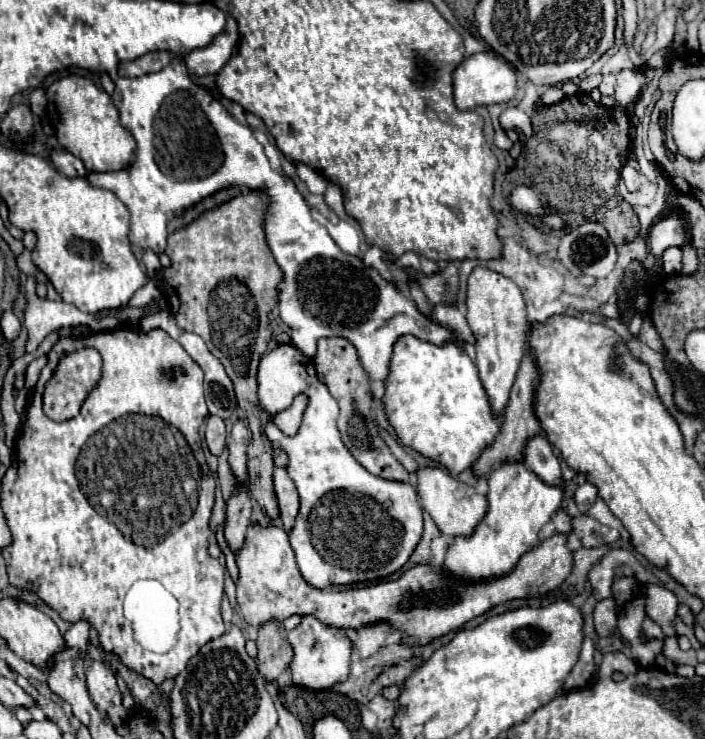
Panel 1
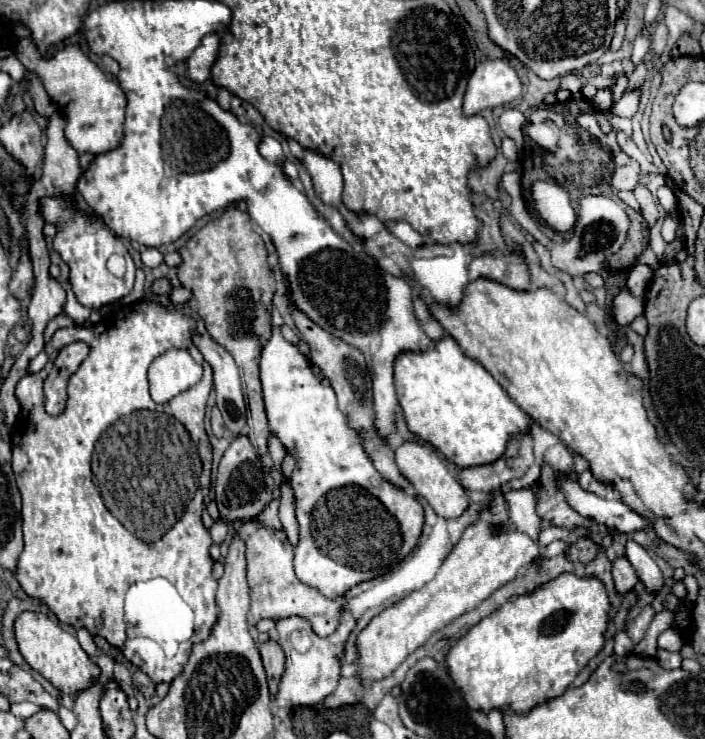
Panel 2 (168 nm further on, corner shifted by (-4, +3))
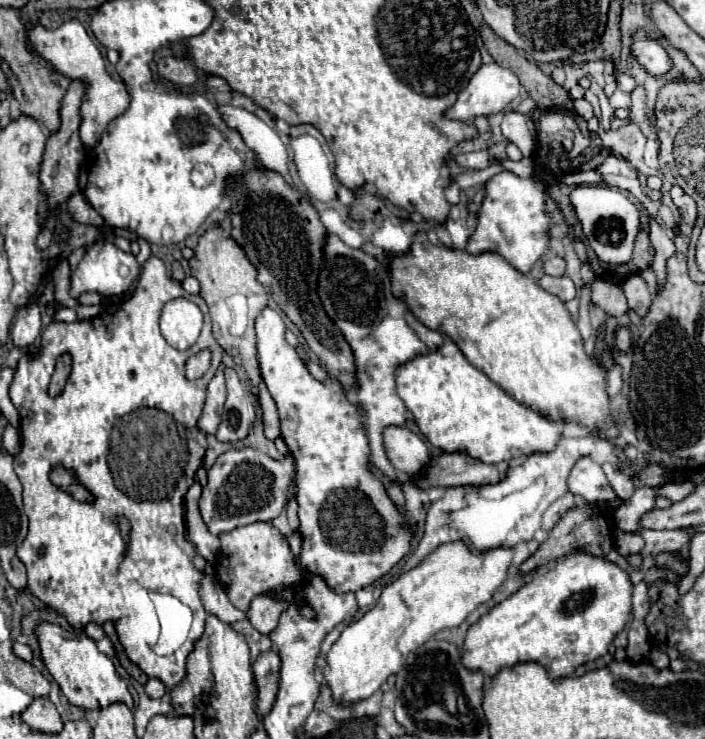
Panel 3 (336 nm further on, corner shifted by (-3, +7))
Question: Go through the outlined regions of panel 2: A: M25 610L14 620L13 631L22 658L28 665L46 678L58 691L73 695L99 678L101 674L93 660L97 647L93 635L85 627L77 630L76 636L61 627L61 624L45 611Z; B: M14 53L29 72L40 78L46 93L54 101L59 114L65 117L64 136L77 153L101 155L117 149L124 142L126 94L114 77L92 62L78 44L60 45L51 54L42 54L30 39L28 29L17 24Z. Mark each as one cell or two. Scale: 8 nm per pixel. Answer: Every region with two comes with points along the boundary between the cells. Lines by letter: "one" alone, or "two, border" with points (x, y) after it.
A: two, border (76, 635), (79, 646), (88, 657), (93, 659)
B: one

